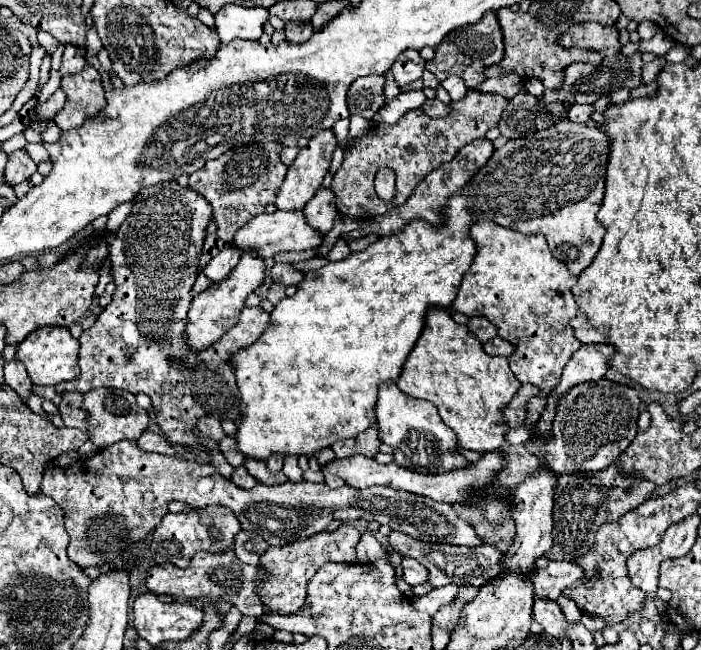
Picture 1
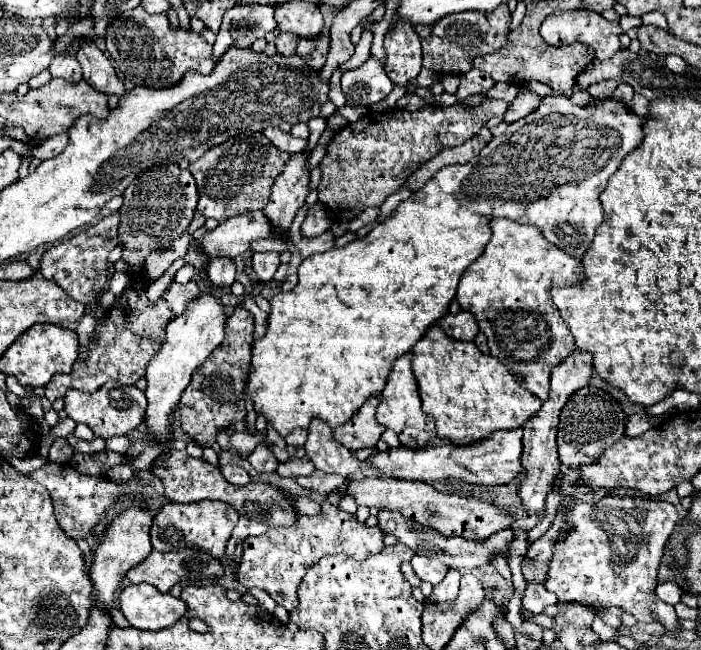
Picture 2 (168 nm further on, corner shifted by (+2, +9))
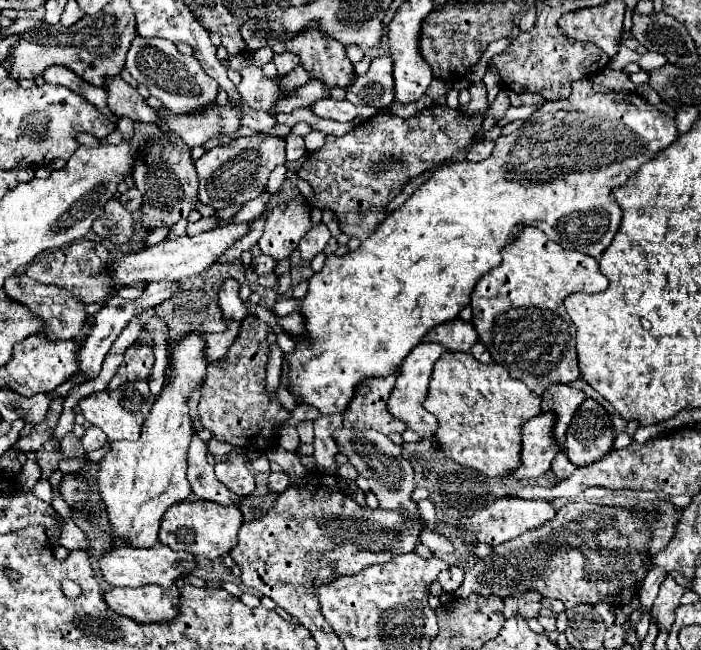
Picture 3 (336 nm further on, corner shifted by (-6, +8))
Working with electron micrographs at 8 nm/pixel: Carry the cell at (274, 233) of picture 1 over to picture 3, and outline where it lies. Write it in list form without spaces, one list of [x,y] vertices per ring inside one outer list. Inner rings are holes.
[[[240,223],[240,225],[224,225],[224,227],[216,227],[210,229],[206,233],[200,233],[196,237],[180,237],[174,241],[162,241],[154,247],[148,249],[140,249],[138,253],[128,253],[124,257],[120,257],[114,265],[112,265],[112,275],[116,277],[118,283],[122,285],[130,285],[134,281],[178,281],[178,279],[186,279],[190,275],[202,273],[204,269],[208,269],[210,265],[214,265],[226,249],[230,249],[230,245],[234,245],[238,239],[242,239],[250,229],[250,223]]]

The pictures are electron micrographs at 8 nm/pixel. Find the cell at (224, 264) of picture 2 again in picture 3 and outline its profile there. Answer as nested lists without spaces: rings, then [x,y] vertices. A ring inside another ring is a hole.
[[[228,277],[228,279],[224,279],[224,283],[218,291],[218,305],[224,313],[224,319],[232,317],[236,321],[242,321],[246,317],[246,307],[242,303],[242,299],[238,297],[238,287],[240,287],[240,283],[236,279]]]

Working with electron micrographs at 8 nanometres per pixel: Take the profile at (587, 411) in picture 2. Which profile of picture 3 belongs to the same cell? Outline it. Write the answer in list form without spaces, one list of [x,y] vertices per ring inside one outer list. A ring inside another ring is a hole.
[[[586,399],[568,425],[564,453],[576,467],[582,467],[612,451],[614,437],[608,413],[594,399]]]

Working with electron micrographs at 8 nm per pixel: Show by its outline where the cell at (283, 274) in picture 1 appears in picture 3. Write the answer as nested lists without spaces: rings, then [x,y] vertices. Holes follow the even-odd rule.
[[[260,255],[252,261],[252,267],[258,275],[264,275],[264,273],[274,273],[274,267],[276,267],[276,259],[274,257],[268,257],[268,255]]]

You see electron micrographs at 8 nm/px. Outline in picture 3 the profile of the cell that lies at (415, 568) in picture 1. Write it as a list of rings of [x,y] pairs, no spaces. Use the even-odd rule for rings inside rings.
[[[448,567],[448,569],[444,569],[444,571],[438,575],[438,583],[440,583],[442,589],[448,591],[448,593],[456,591],[456,589],[460,587],[462,579],[464,579],[464,571],[458,569],[458,567]]]

